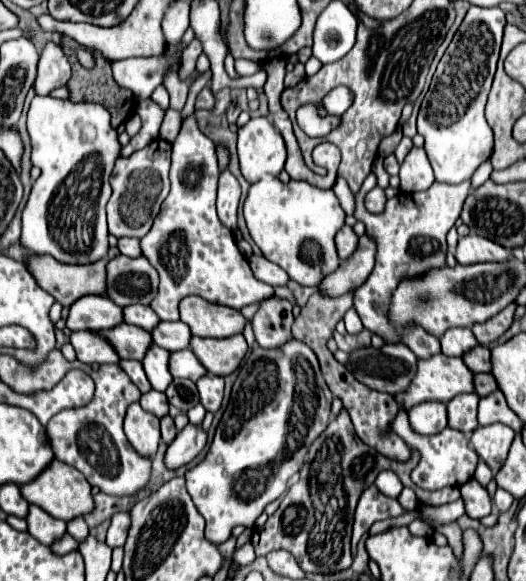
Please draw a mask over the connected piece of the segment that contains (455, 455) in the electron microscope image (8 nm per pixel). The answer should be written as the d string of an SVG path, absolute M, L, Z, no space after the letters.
M400 410L396 414L396 418L390 422L390 430L394 434L398 434L412 450L416 450L420 454L418 468L412 470L412 480L416 486L420 486L424 490L440 490L446 486L458 488L474 476L476 464L478 464L478 454L468 444L468 438L462 432L458 432L454 428L444 428L440 434L434 434L434 436L414 434L414 430L410 430L410 424L408 424L408 412L404 412L404 410Z

